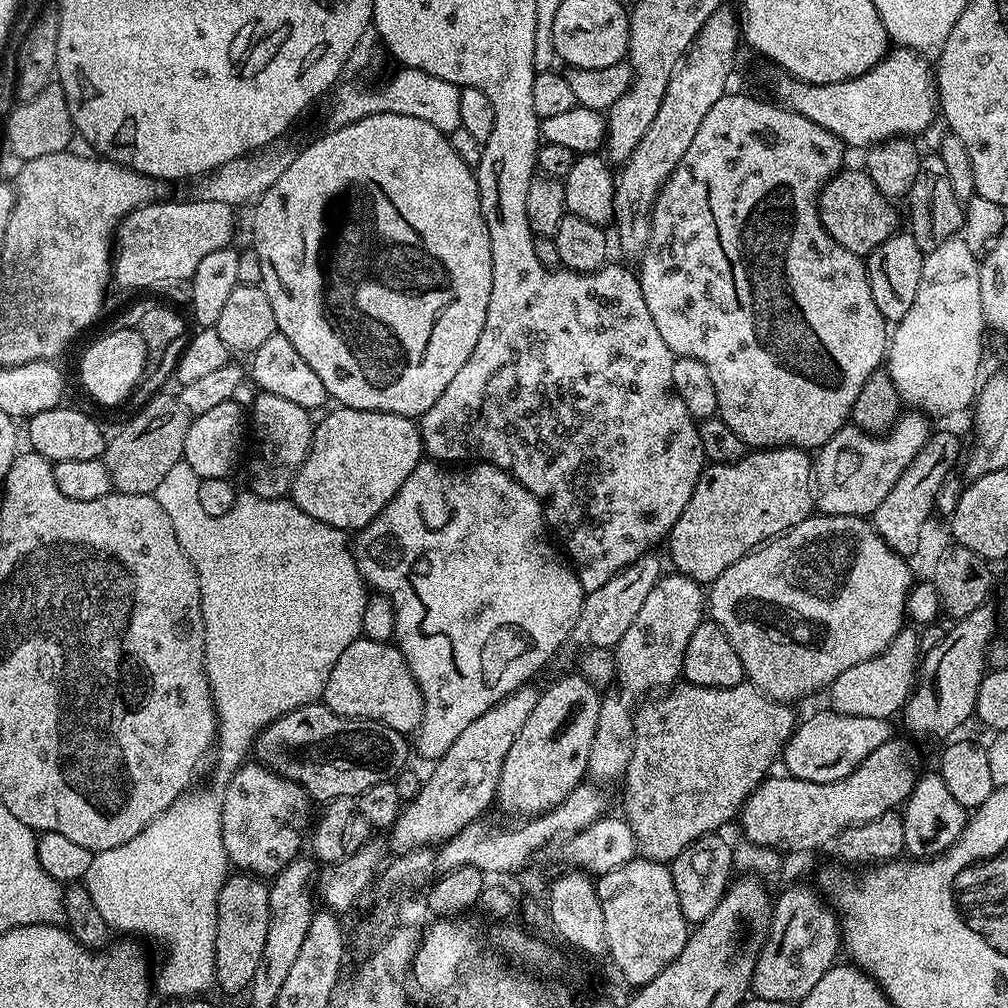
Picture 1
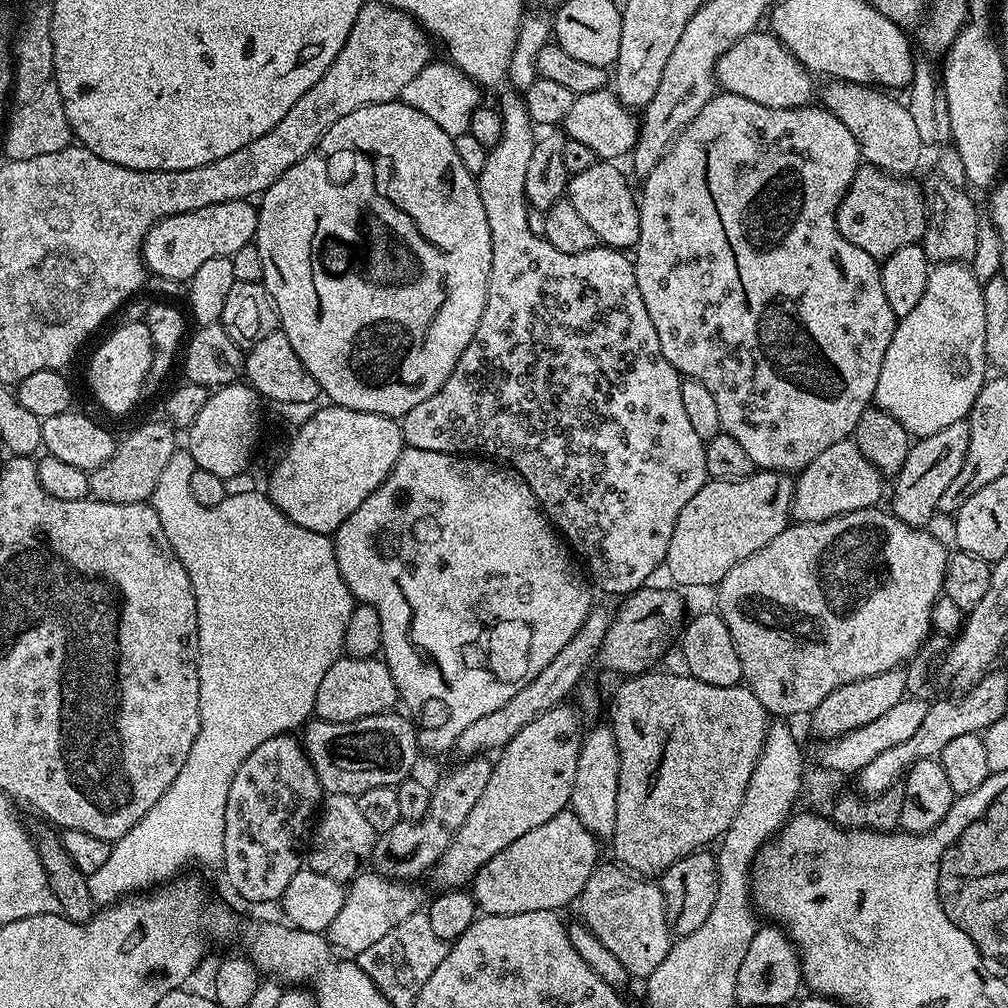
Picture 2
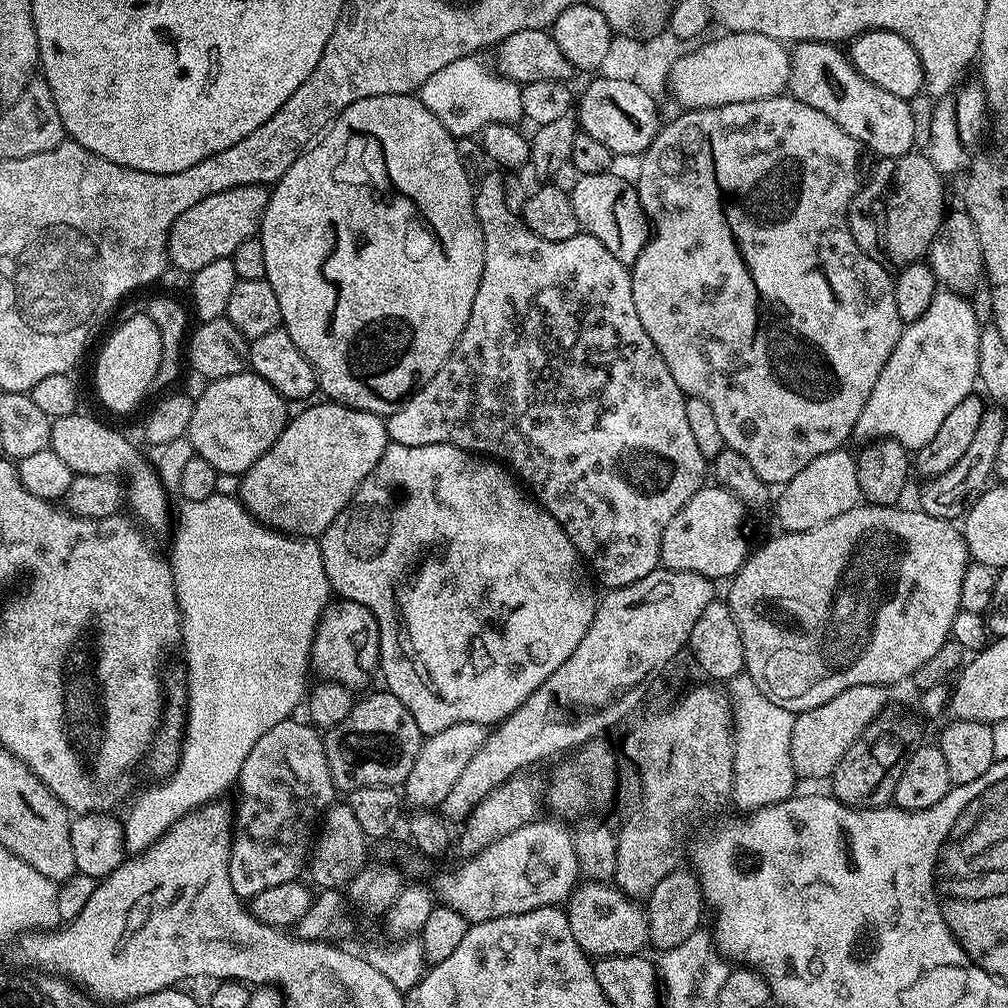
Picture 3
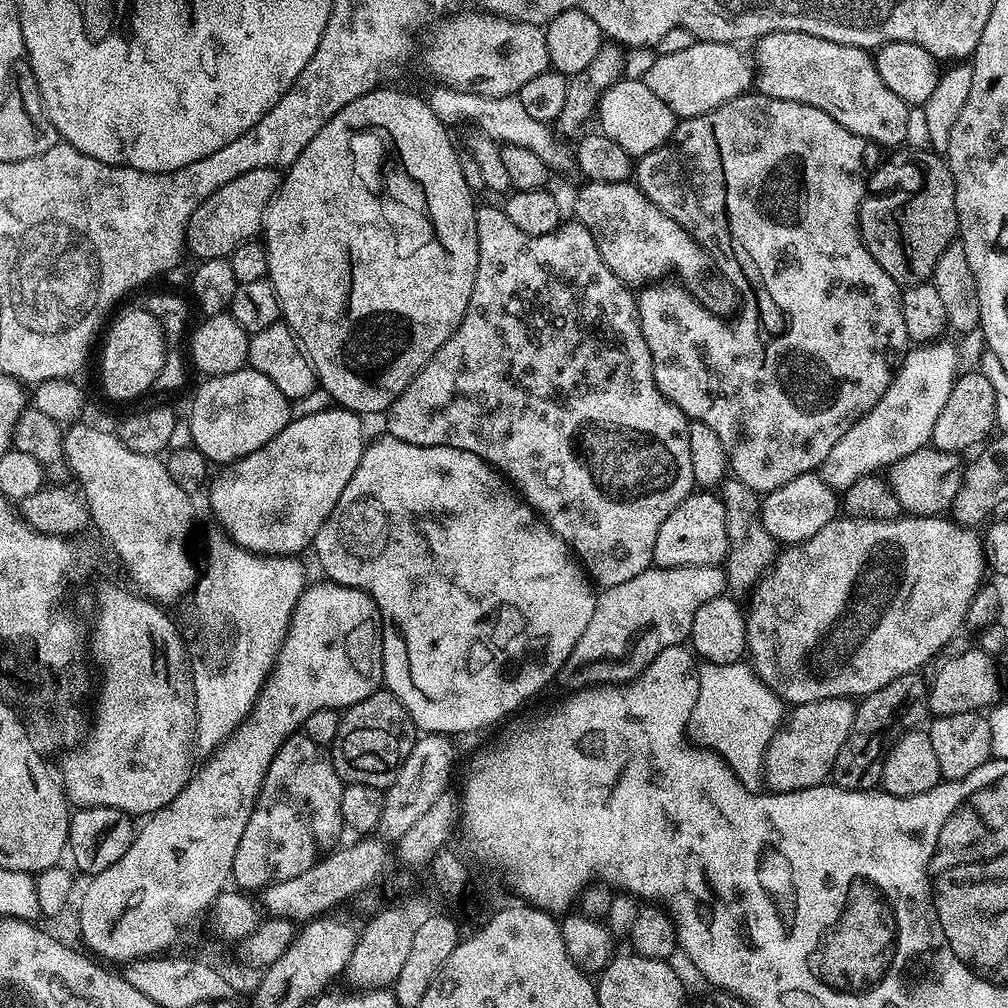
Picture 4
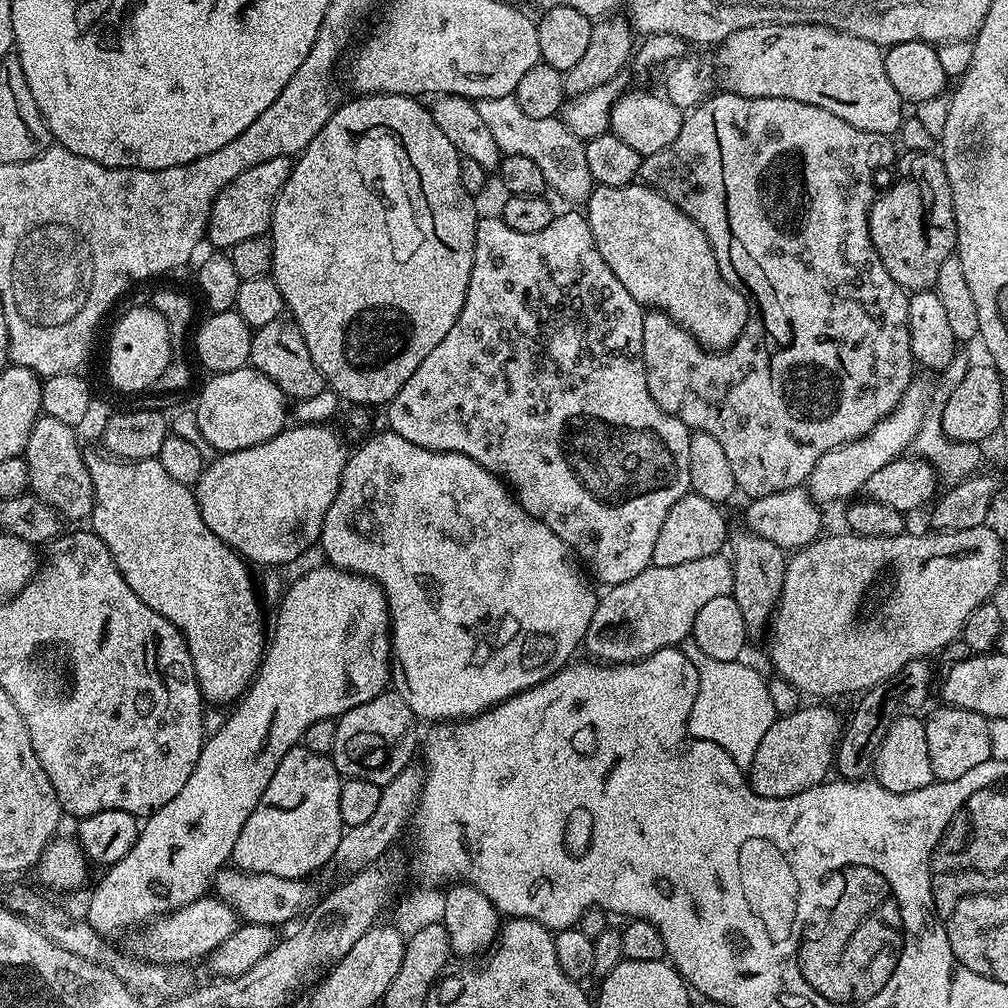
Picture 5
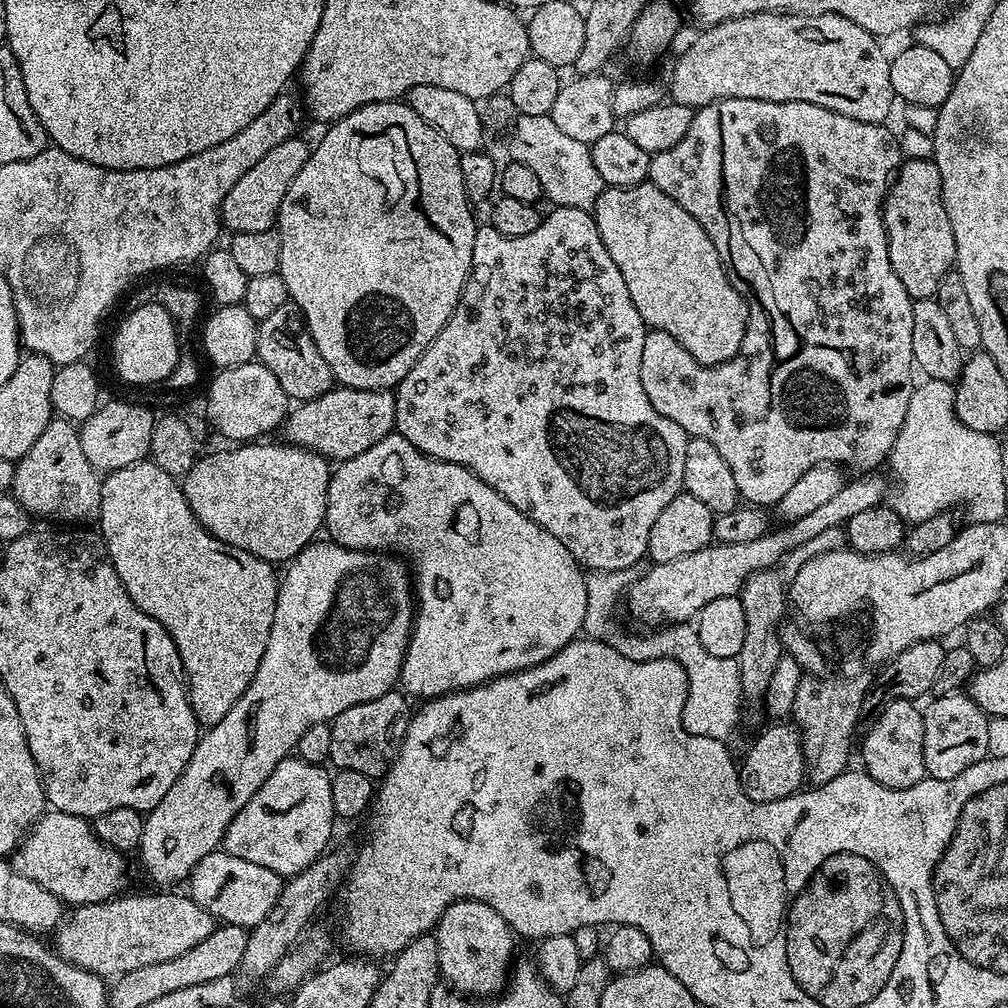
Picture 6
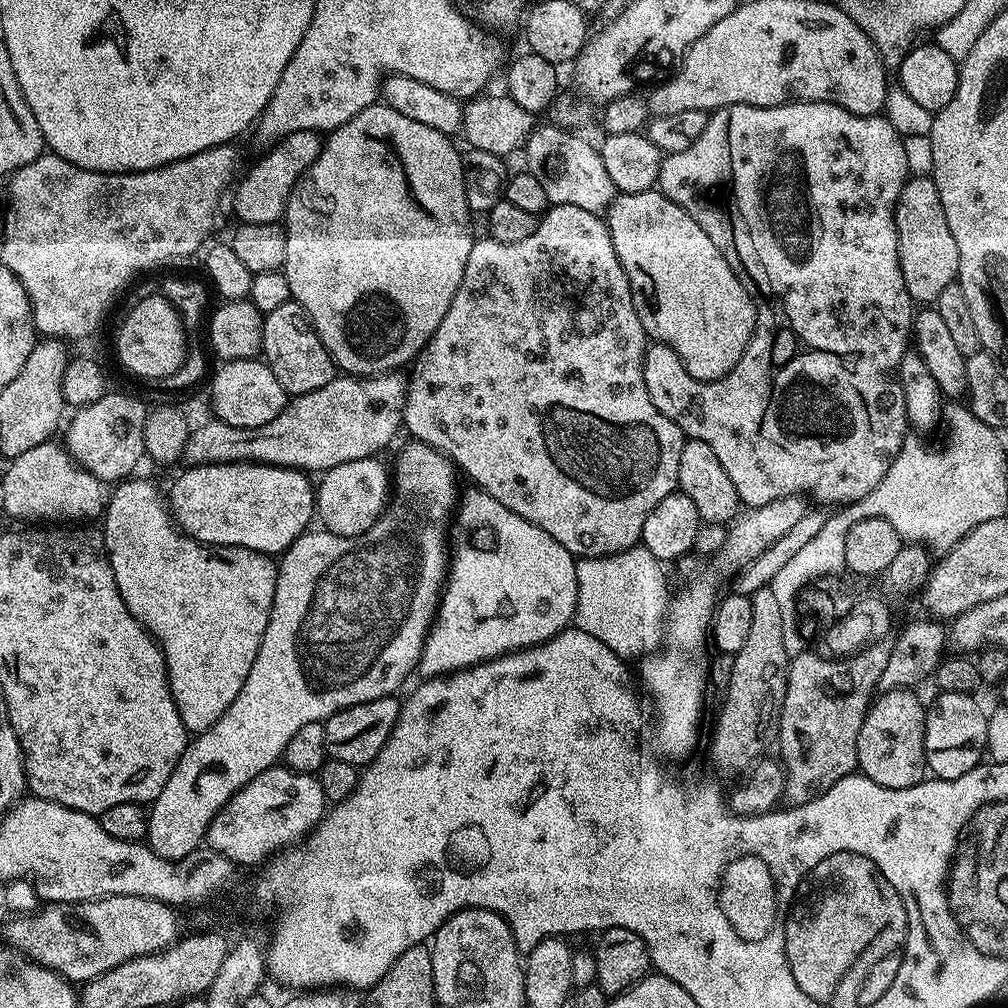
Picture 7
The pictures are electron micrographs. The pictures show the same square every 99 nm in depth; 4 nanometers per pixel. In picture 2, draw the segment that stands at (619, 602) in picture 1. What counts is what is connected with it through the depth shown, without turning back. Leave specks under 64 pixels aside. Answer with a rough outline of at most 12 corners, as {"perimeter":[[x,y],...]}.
{"perimeter":[[593,607],[578,634],[504,708],[470,722],[464,758],[505,748],[565,703],[597,659],[610,612]]}

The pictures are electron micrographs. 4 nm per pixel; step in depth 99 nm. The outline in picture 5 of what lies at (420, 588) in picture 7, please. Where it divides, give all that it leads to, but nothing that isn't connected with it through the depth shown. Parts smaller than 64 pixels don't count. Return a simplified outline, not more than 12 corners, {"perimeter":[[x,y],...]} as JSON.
{"perimeter":[[312,568],[186,786],[88,900],[101,937],[209,891],[284,755],[389,687],[388,599]]}

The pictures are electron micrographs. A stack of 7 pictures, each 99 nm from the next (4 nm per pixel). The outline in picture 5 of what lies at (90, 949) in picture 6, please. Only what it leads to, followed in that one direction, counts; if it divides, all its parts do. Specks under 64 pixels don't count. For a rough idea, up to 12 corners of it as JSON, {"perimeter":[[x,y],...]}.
{"perimeter":[[215,894],[143,925],[139,955],[206,958],[238,927]]}

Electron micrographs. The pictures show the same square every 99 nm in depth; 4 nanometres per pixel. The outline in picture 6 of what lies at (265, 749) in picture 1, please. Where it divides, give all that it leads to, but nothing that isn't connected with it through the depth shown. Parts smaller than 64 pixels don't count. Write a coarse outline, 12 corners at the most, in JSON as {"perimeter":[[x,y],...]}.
{"perimeter":[[393,690],[330,722],[328,760],[383,777],[404,741]]}

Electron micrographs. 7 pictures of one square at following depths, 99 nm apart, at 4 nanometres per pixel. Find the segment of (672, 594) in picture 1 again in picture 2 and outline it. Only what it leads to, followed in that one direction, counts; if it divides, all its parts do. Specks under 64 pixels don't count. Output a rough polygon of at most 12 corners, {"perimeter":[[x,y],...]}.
{"perimeter":[[611,727],[580,741],[570,810],[611,839],[620,755]]}

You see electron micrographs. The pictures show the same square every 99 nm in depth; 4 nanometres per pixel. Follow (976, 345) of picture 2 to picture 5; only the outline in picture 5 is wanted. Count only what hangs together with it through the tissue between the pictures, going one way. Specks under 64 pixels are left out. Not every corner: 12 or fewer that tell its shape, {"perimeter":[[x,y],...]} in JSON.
{"perimeter":[[914,382],[866,435],[818,458],[806,481],[821,506],[855,497],[909,451],[927,386]]}

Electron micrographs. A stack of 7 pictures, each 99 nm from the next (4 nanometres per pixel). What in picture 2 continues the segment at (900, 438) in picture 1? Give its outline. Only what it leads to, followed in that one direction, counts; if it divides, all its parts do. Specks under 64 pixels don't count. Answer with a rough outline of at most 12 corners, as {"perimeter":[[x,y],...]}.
{"perimeter":[[855,439],[795,477],[793,521],[875,508],[886,480]]}

